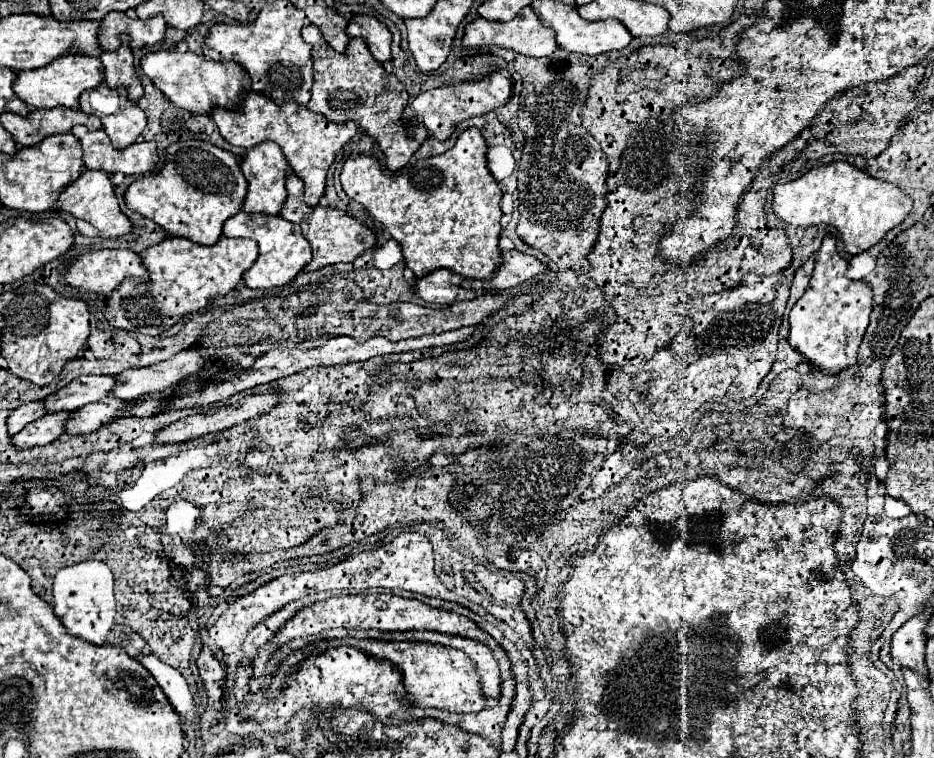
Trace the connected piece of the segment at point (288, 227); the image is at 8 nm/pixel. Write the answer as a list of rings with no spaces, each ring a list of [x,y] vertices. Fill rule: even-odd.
[[[244,210],[238,212],[236,216],[228,218],[224,222],[224,236],[240,236],[240,238],[252,238],[258,242],[260,254],[256,258],[256,262],[244,272],[244,284],[248,288],[272,288],[272,286],[284,286],[288,282],[294,280],[294,276],[298,272],[302,272],[302,268],[310,262],[312,258],[312,250],[308,240],[302,236],[300,226],[292,224],[280,216],[270,216],[270,214],[246,214]]]

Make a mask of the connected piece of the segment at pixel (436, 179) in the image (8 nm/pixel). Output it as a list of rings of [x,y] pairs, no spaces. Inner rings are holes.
[[[468,128],[458,136],[456,144],[448,152],[418,160],[416,180],[412,180],[406,172],[386,174],[382,172],[380,164],[368,166],[368,158],[374,158],[374,156],[364,156],[364,154],[350,154],[350,158],[344,162],[340,180],[342,180],[344,192],[352,200],[360,202],[374,218],[378,218],[382,226],[392,234],[392,238],[400,242],[404,252],[404,262],[414,272],[416,278],[422,278],[436,268],[446,268],[466,278],[488,280],[500,268],[498,238],[502,230],[500,228],[502,210],[498,202],[502,198],[502,190],[498,188],[498,182],[492,178],[486,166],[486,150],[488,146],[480,130]]]

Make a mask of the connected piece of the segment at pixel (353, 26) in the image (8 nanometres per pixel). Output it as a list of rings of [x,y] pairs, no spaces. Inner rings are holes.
[[[358,14],[350,20],[348,28],[346,28],[348,36],[362,36],[368,42],[368,48],[372,52],[372,56],[378,62],[386,62],[390,60],[390,42],[392,42],[392,34],[390,30],[378,22],[374,16],[366,16],[366,14]]]

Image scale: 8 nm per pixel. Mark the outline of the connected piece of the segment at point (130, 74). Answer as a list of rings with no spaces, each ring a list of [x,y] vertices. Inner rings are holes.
[[[122,44],[114,52],[104,52],[100,56],[100,60],[104,64],[106,84],[110,88],[124,86],[128,90],[128,98],[132,102],[136,102],[144,94],[144,88],[140,84],[140,78],[138,78],[136,70],[134,70],[134,56],[132,56],[130,46]]]

